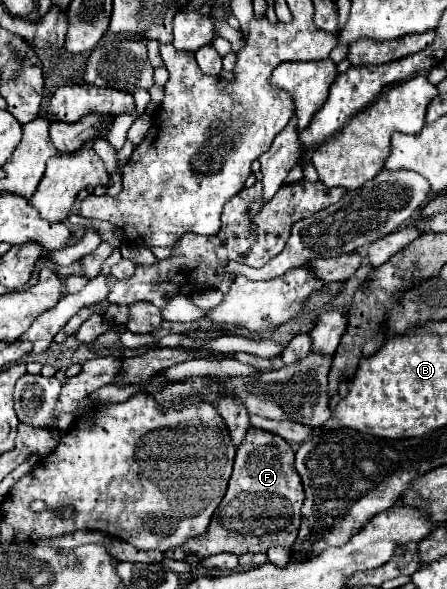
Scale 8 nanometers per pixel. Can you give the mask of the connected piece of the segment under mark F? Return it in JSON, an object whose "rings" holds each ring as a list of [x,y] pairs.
{"rings":[[[250,426],[242,446],[238,446],[228,490],[214,512],[206,534],[190,538],[186,546],[166,550],[164,556],[172,560],[184,560],[186,556],[204,560],[222,552],[240,556],[244,552],[266,552],[272,546],[290,548],[298,534],[302,502],[304,488],[298,472],[294,470],[292,446],[280,436],[266,434],[266,430]]]}

